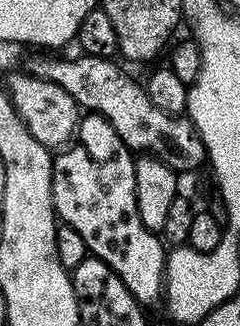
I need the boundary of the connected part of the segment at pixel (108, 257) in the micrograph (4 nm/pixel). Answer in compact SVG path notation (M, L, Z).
M96 113L80 116L77 140L54 154L51 186L56 218L62 224L73 227L73 231L85 239L88 254L104 261L119 276L121 283L129 287L133 299L137 299L140 305L150 307L155 300L160 300L167 272L165 245L160 234L145 227L141 223L141 215L137 215L135 157L131 149L121 143L121 135L113 131L104 117Z

